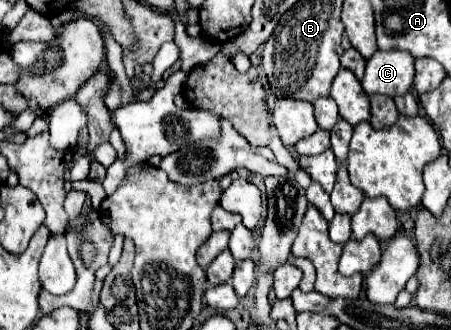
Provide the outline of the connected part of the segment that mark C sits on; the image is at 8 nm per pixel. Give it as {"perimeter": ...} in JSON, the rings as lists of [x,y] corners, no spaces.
{"perimeter":[[[377,50],[367,60],[363,88],[367,94],[401,96],[409,92],[415,76],[415,58],[401,50]]]}

